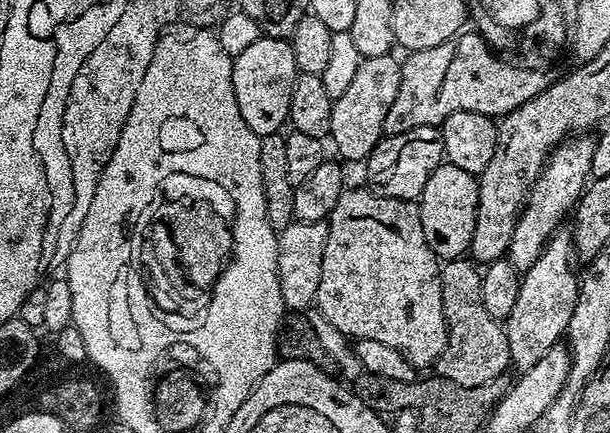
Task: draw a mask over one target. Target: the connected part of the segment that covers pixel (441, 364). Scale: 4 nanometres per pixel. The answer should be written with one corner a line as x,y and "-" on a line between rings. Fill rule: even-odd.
466,256
443,261
439,278
443,288
441,303
445,311
447,342
445,351
441,351
434,363
434,372
449,379
449,383
461,383
461,387
481,387
481,383
504,376
512,368
509,339
504,322
493,319
481,299
483,275
480,266

